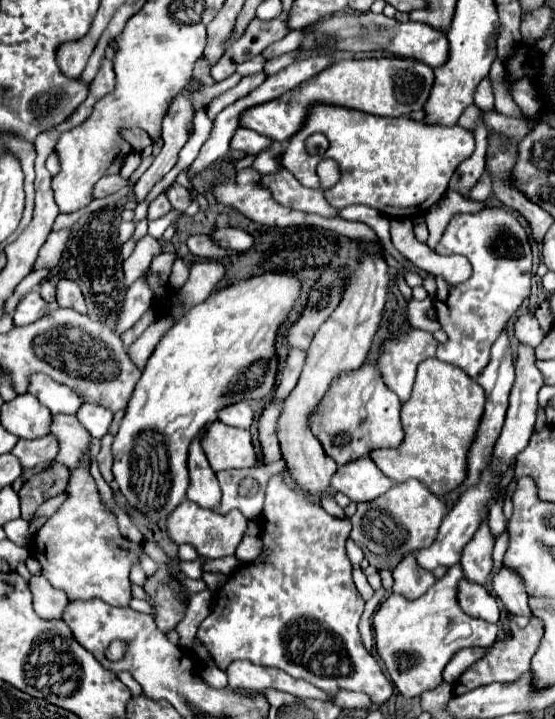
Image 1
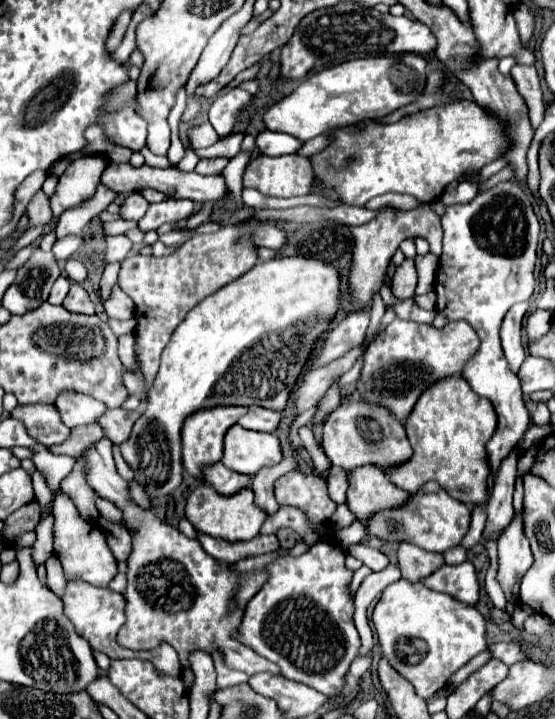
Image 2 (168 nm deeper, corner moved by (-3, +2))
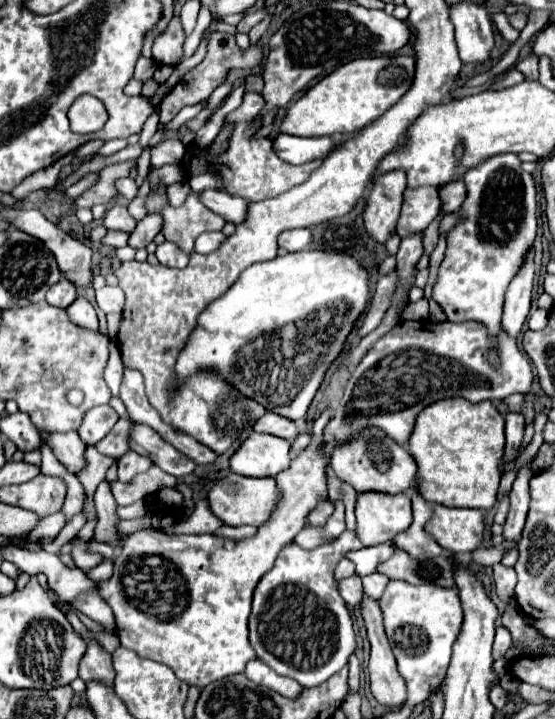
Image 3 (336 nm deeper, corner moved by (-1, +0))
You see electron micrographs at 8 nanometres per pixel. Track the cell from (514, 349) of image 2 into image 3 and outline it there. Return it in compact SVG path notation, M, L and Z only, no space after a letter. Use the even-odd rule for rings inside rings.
M529 248L525 254L523 266L509 282L509 288L505 292L505 304L503 304L503 328L517 336L521 326L527 320L529 308L531 308L531 290L533 290L533 278L535 278L535 264L533 264L535 250Z

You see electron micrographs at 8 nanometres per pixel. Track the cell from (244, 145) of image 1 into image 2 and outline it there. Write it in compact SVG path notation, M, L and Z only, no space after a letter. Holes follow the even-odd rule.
M263 130L257 134L255 144L257 144L257 150L265 156L283 156L283 154L295 154L303 142L299 142L287 134Z

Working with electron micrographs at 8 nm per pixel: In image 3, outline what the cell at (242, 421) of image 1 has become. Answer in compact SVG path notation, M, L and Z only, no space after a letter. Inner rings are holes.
M267 412L263 418L259 418L255 422L253 430L265 432L265 434L271 434L271 436L279 436L279 438L285 438L285 440L295 440L299 436L299 430L297 430L293 420L279 416L279 414L273 414L273 412Z

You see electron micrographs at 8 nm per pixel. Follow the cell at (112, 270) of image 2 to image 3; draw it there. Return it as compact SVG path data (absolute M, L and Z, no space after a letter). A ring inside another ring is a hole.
M105 286L105 288L97 290L97 306L105 314L121 312L123 306L125 306L125 294L123 294L123 290L121 288L111 288L111 286Z

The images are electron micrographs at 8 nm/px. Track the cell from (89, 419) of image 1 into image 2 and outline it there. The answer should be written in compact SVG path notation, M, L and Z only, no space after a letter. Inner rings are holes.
M117 408L117 410L107 410L105 414L101 414L97 424L103 428L105 436L111 442L121 444L131 434L131 426L137 418L139 418L139 412L129 412L129 410Z

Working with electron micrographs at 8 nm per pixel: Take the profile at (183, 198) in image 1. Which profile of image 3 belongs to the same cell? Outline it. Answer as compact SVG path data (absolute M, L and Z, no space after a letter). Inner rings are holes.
M119 178L115 182L115 188L119 194L123 194L127 200L133 200L135 194L137 194L137 186L135 186L135 180L133 178Z

